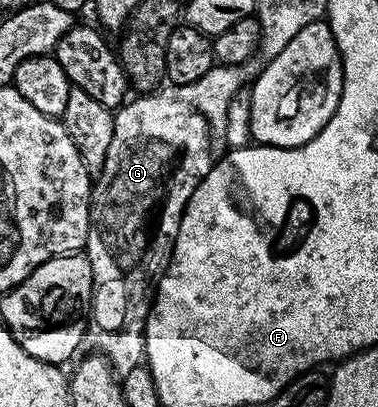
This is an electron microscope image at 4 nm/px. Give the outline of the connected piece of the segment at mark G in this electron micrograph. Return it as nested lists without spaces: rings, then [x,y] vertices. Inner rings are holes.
[[[254,63],[244,65],[220,65],[215,64],[213,69],[204,75],[204,79],[196,79],[196,83],[187,85],[163,84],[152,93],[135,96],[135,101],[127,100],[114,113],[114,130],[112,131],[112,143],[108,143],[108,159],[104,159],[104,167],[93,178],[90,191],[90,230],[86,240],[85,255],[90,260],[92,267],[92,295],[90,296],[90,315],[86,326],[86,337],[95,345],[97,352],[110,362],[119,378],[128,375],[132,367],[143,364],[146,360],[146,320],[150,314],[150,306],[154,304],[154,294],[158,288],[158,281],[166,273],[166,268],[170,265],[170,260],[174,254],[174,244],[176,235],[180,231],[180,219],[186,210],[188,199],[200,187],[204,175],[212,171],[212,167],[218,162],[218,158],[227,152],[226,132],[228,131],[228,103],[243,92],[242,84],[253,82],[260,72],[259,66]]]

